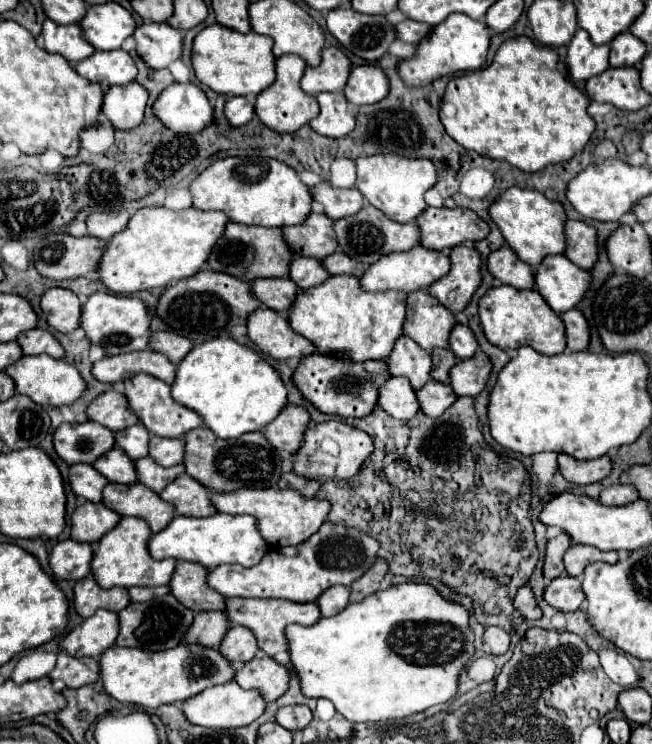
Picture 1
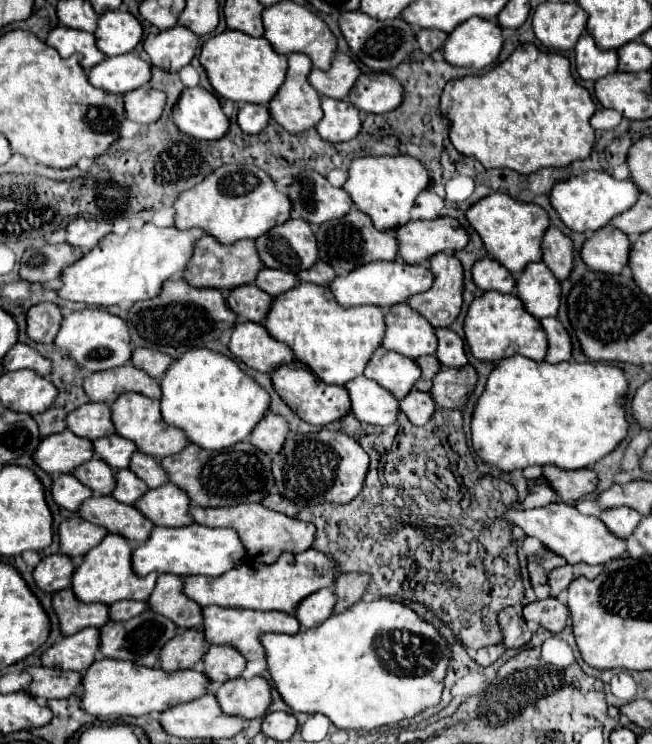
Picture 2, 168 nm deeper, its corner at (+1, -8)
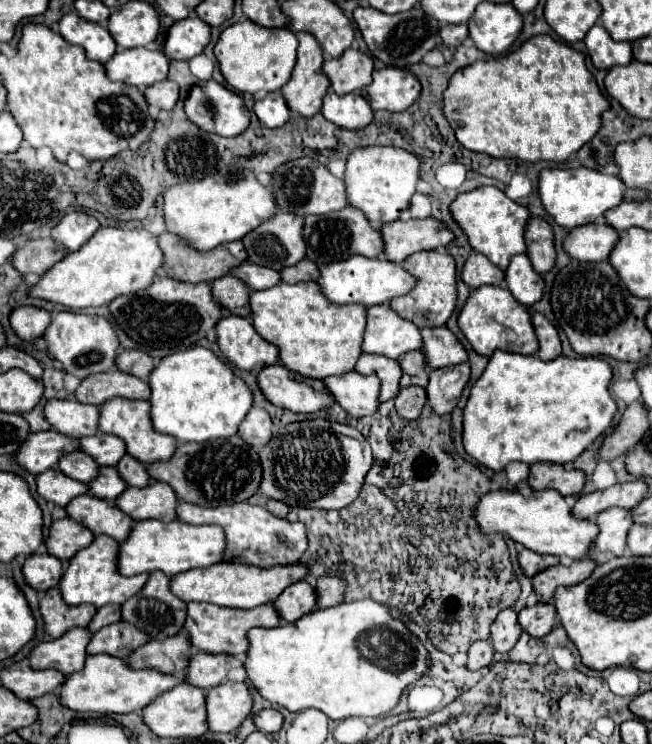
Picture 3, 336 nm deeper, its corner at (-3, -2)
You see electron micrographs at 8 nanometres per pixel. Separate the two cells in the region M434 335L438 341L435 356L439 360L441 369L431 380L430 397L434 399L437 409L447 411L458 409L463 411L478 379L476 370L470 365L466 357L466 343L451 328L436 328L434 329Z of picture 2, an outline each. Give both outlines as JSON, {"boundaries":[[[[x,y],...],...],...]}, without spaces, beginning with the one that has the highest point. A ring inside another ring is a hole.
{"boundaries":[[[[451,328],[434,329],[435,339],[438,345],[435,349],[435,356],[439,364],[444,368],[463,368],[469,363],[466,350],[466,343]]],[[[470,363],[463,368],[441,367],[431,380],[430,397],[434,399],[435,407],[463,411],[477,379],[477,372]]]]}

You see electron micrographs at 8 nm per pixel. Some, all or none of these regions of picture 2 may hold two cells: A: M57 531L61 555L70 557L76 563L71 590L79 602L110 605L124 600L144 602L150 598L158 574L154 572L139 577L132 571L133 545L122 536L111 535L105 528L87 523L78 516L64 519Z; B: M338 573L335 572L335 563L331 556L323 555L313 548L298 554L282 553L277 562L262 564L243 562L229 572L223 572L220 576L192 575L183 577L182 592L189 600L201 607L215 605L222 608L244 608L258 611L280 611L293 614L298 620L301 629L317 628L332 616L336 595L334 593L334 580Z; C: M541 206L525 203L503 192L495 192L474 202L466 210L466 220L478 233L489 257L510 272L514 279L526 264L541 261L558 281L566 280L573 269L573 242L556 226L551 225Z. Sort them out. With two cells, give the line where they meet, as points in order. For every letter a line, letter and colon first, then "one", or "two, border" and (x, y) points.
A: two, border (108, 534), (92, 548), (76, 564)
B: two, border (332, 587), (322, 587), (306, 595), (295, 606), (293, 613)
C: two, border (551, 225), (541, 236), (541, 260)

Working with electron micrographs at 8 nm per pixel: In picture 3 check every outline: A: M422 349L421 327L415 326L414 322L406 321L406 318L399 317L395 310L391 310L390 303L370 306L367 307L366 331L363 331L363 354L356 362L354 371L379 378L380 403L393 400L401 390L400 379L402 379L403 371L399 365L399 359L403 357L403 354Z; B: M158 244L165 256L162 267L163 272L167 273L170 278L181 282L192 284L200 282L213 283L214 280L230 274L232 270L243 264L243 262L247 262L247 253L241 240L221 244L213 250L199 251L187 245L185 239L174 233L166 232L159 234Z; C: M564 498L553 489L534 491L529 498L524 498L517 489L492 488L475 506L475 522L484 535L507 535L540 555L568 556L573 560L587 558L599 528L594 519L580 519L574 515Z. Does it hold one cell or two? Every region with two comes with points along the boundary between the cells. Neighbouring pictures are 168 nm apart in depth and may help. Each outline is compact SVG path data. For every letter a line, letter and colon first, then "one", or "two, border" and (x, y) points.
A: two, border (363, 353), (381, 353), (384, 356), (398, 359)
B: one
C: one

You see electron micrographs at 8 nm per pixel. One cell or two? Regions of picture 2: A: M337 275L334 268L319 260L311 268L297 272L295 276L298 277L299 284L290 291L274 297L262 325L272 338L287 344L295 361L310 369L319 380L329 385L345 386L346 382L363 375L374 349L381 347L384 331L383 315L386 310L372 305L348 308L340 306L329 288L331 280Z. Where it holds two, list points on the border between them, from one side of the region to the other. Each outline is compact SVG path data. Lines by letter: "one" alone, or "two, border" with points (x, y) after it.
A: two, border (299, 283), (311, 281), (328, 287)

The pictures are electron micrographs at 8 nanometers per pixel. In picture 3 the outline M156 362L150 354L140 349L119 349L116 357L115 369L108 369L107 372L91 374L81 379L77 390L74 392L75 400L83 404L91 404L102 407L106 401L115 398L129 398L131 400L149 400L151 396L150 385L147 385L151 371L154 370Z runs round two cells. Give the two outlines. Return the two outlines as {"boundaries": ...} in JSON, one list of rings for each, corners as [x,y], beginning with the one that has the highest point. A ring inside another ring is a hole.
{"boundaries":[[[[119,349],[115,367],[122,372],[138,375],[138,379],[147,380],[154,370],[156,362],[150,354],[140,349]]],[[[116,368],[81,379],[77,388],[74,392],[75,400],[98,407],[115,398],[138,401],[149,400],[151,396],[147,380],[138,379],[138,375]]]]}

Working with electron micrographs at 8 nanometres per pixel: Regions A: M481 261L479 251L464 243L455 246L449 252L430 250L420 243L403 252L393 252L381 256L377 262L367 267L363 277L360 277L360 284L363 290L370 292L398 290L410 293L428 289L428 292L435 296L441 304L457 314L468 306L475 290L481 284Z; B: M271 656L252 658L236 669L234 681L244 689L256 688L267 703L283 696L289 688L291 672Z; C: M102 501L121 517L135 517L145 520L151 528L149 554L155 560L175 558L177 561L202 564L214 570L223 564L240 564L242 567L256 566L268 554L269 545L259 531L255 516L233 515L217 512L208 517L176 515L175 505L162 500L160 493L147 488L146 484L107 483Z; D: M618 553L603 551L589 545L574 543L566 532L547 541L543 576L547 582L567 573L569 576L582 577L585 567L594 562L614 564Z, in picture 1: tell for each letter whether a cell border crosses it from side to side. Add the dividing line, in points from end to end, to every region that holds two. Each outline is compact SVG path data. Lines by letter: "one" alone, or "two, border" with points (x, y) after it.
A: two, border (448, 252), (447, 255), (450, 260), (449, 269), (427, 288)
B: one
C: two, border (176, 517), (164, 527), (152, 534)
D: two, border (573, 542), (563, 555), (565, 572)

